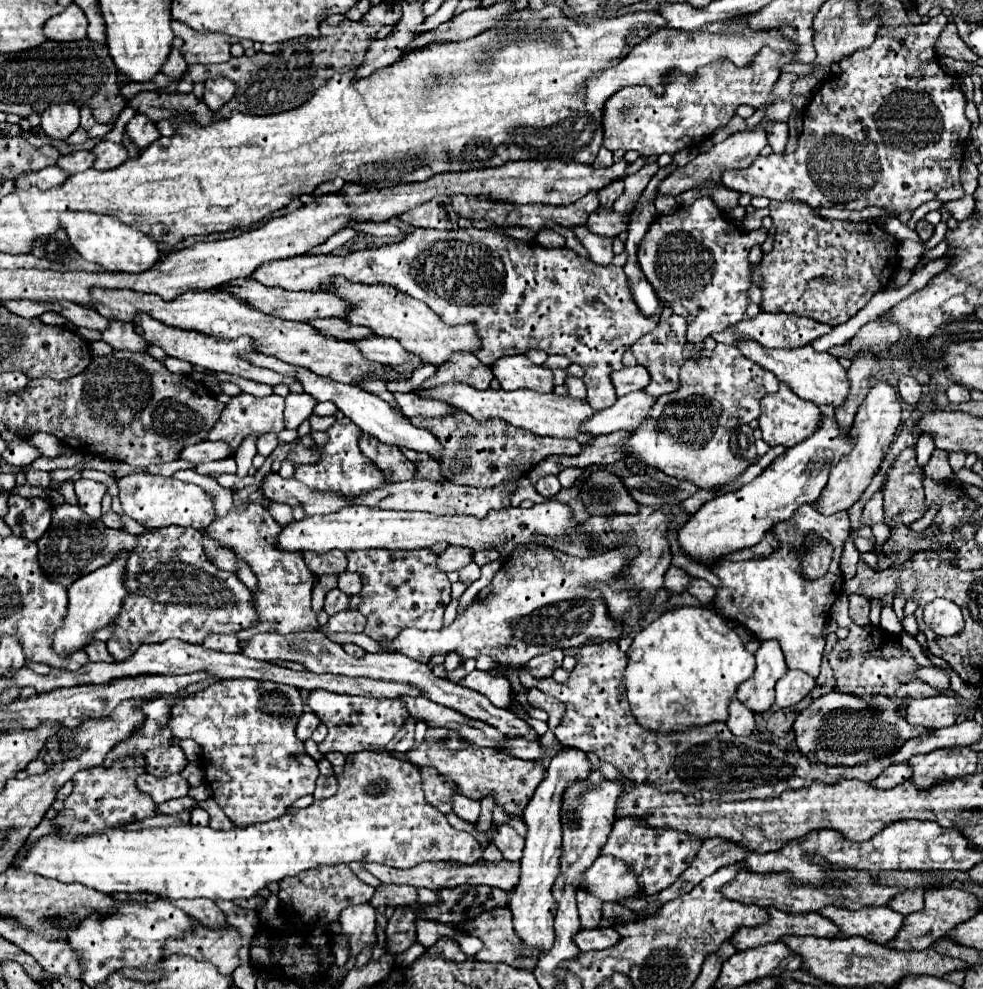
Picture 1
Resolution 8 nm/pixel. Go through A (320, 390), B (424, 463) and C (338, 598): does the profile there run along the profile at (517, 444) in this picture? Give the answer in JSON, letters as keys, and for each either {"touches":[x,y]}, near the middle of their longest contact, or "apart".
{"A":{"touches":[436,438]},"B":{"touches":[440,471]},"C":"apart"}

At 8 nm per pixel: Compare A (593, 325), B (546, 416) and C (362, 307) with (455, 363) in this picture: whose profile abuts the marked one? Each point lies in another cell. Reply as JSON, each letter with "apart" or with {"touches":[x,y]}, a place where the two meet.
{"A":{"touches":[481,361]},"B":{"touches":[455,383]},"C":{"touches":[452,354]}}

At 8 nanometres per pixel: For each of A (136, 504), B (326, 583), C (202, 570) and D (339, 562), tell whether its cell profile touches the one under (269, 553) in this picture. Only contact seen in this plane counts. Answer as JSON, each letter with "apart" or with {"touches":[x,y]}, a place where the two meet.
{"A":{"touches":[209,525]},"B":{"touches":[311,597]},"C":{"touches":[255,615]},"D":{"touches":[308,566]}}

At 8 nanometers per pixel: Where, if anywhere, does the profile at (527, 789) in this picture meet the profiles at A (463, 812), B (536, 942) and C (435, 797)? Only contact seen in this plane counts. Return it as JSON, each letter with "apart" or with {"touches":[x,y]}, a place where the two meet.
{"A":{"touches":[469,797]},"B":{"touches":[533,792]},"C":{"touches":[442,776]}}

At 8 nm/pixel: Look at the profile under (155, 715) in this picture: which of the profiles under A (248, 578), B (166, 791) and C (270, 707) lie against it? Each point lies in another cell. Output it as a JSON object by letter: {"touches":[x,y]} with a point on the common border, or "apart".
{"A":"apart","B":{"touches":[161,777]},"C":{"touches":[169,725]}}

